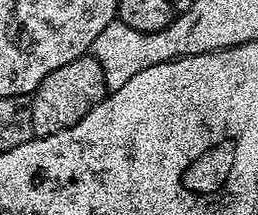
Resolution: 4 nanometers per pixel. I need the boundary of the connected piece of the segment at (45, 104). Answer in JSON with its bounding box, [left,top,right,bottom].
[30,53,107,135]

